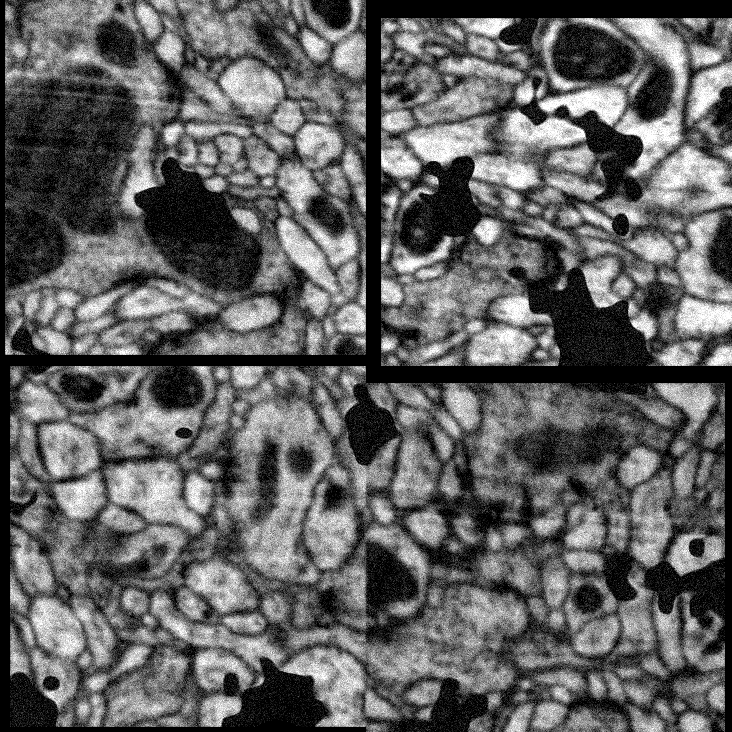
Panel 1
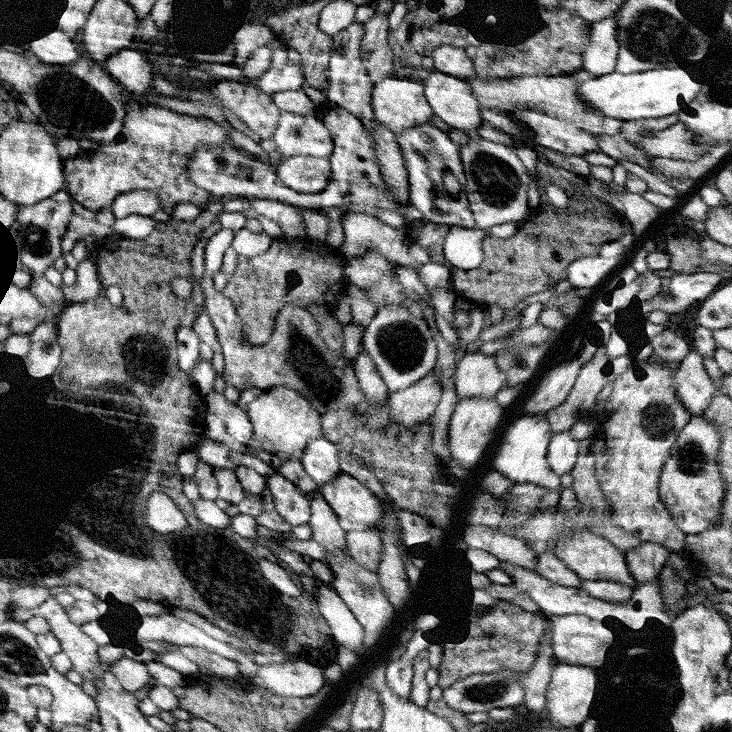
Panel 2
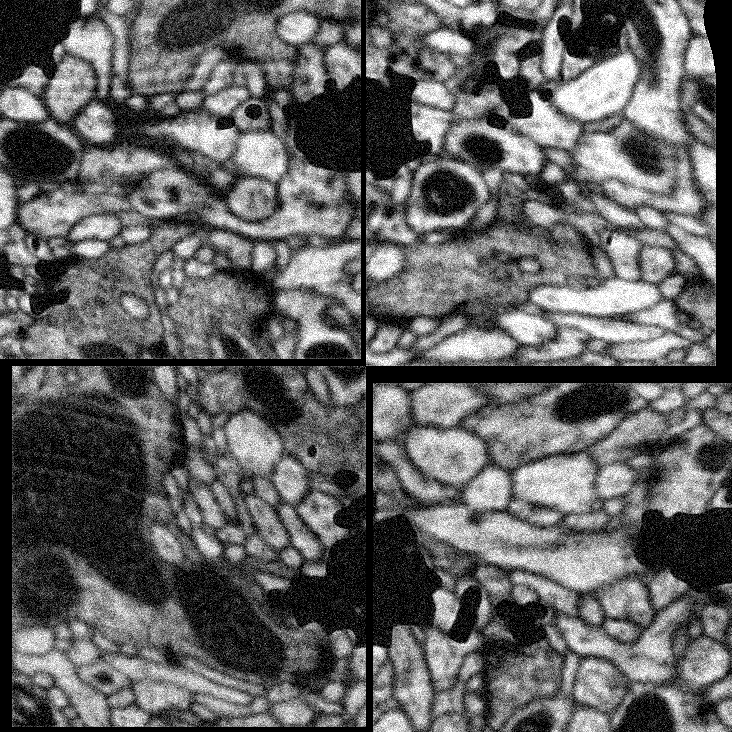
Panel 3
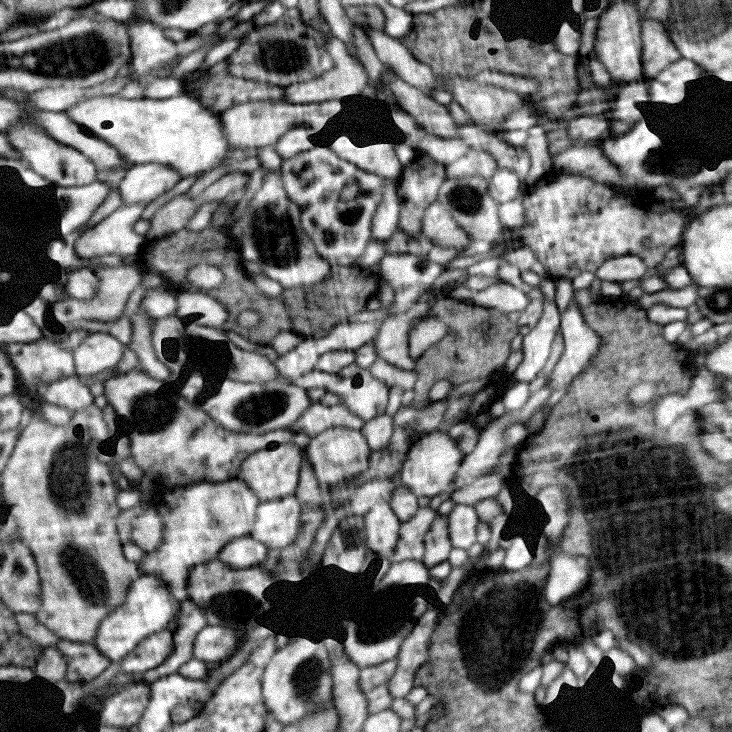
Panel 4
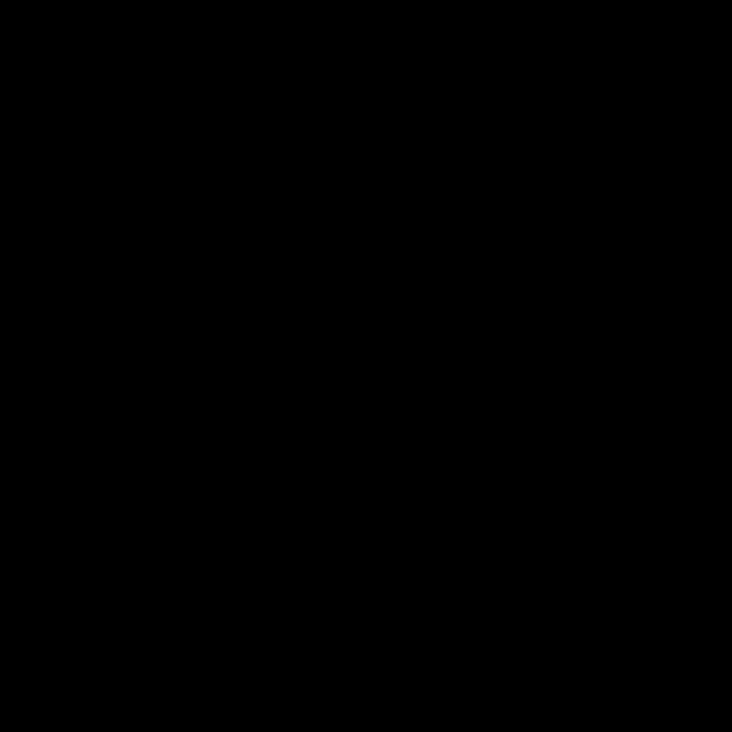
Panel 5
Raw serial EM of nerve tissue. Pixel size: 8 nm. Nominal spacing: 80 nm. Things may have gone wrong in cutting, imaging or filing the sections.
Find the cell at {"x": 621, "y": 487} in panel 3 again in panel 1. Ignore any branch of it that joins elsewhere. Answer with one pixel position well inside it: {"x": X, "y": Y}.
{"x": 199, "y": 492}

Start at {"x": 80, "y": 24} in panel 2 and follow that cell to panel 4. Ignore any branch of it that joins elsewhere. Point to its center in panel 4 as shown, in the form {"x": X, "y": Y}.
{"x": 657, "y": 52}

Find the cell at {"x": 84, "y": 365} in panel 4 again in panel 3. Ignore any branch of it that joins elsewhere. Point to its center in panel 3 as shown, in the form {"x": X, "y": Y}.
{"x": 614, "y": 331}

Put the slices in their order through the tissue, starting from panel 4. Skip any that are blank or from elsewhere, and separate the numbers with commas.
4, 1, 2, 3

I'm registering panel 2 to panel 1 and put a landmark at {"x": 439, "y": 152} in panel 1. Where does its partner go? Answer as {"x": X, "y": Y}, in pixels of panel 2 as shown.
{"x": 497, "y": 105}

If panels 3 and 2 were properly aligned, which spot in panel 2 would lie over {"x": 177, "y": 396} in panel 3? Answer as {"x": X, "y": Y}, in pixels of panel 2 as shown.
{"x": 203, "y": 378}

